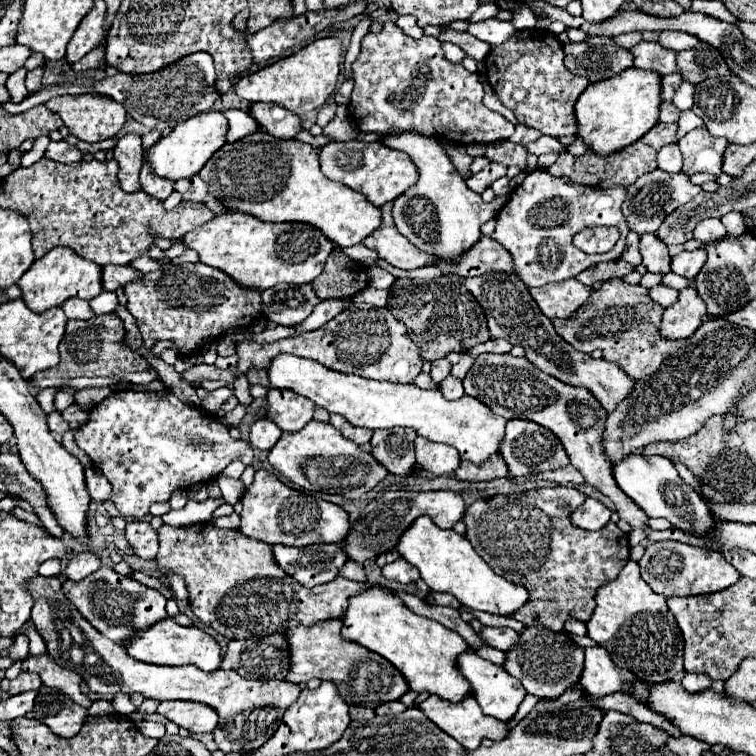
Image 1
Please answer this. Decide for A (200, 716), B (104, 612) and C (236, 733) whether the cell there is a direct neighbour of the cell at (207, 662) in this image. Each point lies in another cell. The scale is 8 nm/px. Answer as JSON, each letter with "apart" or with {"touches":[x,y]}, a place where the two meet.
{"A":"apart","B":{"touches":[145,630]},"C":{"touches":[167,665]}}

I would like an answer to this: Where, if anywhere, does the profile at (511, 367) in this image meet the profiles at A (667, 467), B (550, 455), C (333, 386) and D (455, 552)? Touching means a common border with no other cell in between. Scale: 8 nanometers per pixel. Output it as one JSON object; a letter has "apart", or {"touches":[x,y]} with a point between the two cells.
{"A":{"touches":[626,495]},"B":{"touches":[548,430]},"C":{"touches":[486,406]},"D":"apart"}

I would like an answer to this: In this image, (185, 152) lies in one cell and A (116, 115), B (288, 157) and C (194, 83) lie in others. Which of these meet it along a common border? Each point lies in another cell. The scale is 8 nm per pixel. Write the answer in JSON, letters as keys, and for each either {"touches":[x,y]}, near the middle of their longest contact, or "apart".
{"A":"apart","B":{"touches":[210,158]},"C":{"touches":[189,118]}}

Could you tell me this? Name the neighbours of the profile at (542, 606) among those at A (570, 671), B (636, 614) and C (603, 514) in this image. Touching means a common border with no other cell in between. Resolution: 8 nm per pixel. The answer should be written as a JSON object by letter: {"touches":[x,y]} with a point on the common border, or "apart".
{"A":{"touches":[544,626]},"B":{"touches":[600,587]},"C":{"touches":[583,528]}}

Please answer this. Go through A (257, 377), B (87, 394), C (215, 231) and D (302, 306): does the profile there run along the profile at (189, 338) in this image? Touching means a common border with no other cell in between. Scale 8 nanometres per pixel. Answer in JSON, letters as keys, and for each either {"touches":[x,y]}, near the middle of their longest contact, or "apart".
{"A":"apart","B":"apart","C":{"touches":[229,275]},"D":{"touches":[261,303]}}

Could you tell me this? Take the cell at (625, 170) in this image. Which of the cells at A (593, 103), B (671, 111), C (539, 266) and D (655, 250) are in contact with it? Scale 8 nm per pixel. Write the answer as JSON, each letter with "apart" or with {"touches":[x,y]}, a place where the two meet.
{"A":{"touches":[623,148]},"B":{"touches":[667,122]},"C":{"touches":[583,184]},"D":"apart"}

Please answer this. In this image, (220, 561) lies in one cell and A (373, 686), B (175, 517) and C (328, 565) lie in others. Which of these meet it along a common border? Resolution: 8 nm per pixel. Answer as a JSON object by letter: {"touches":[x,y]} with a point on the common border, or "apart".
{"A":{"touches":[311,624]},"B":{"touches":[185,526]},"C":{"touches":[294,578]}}

